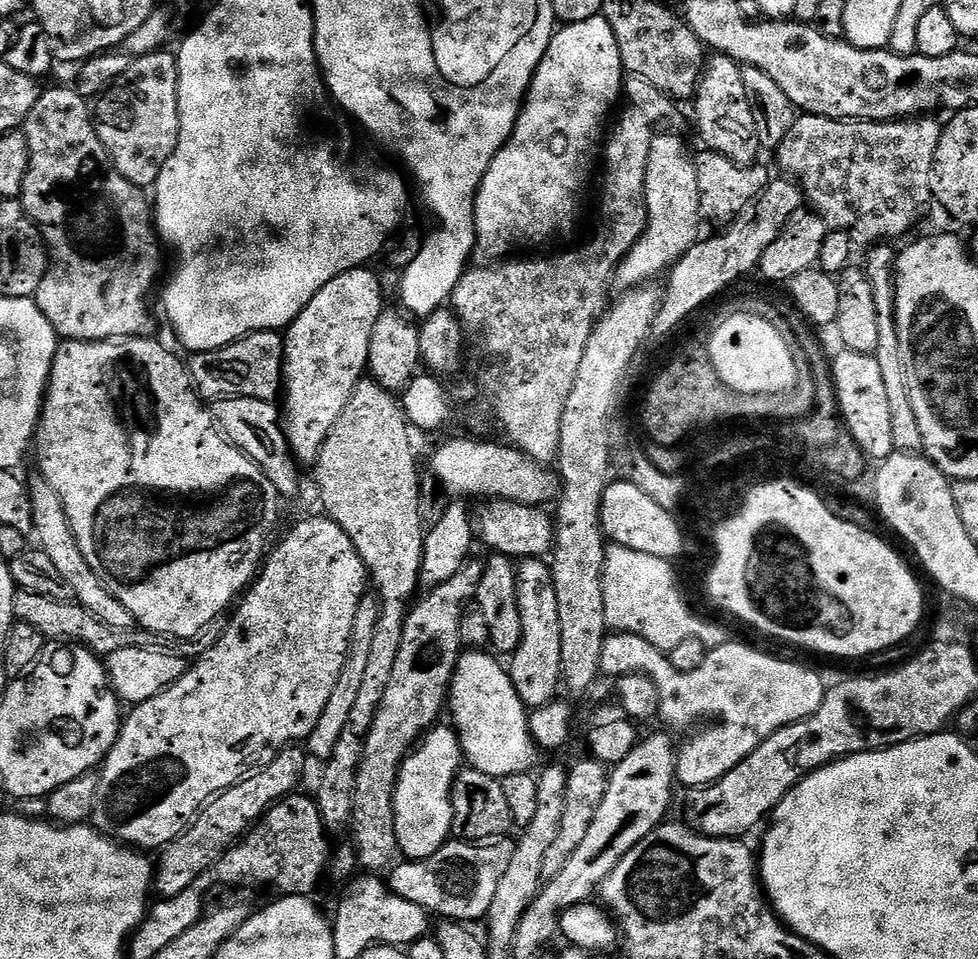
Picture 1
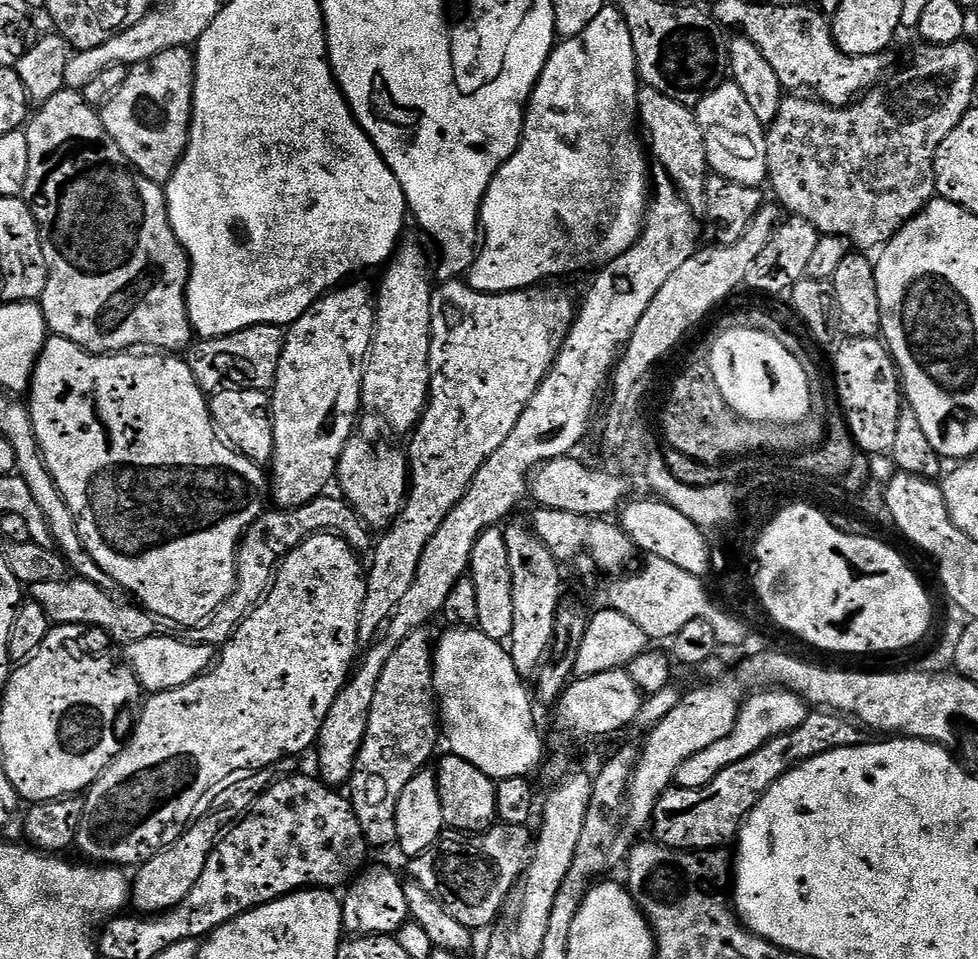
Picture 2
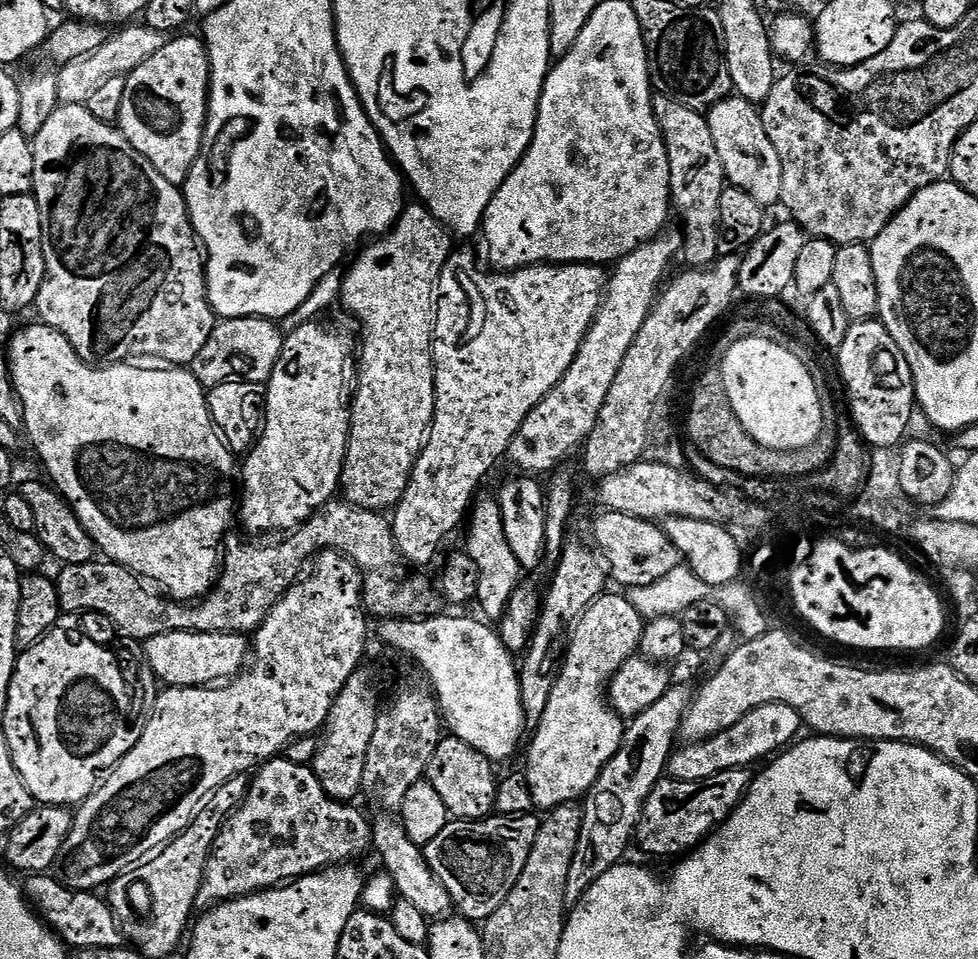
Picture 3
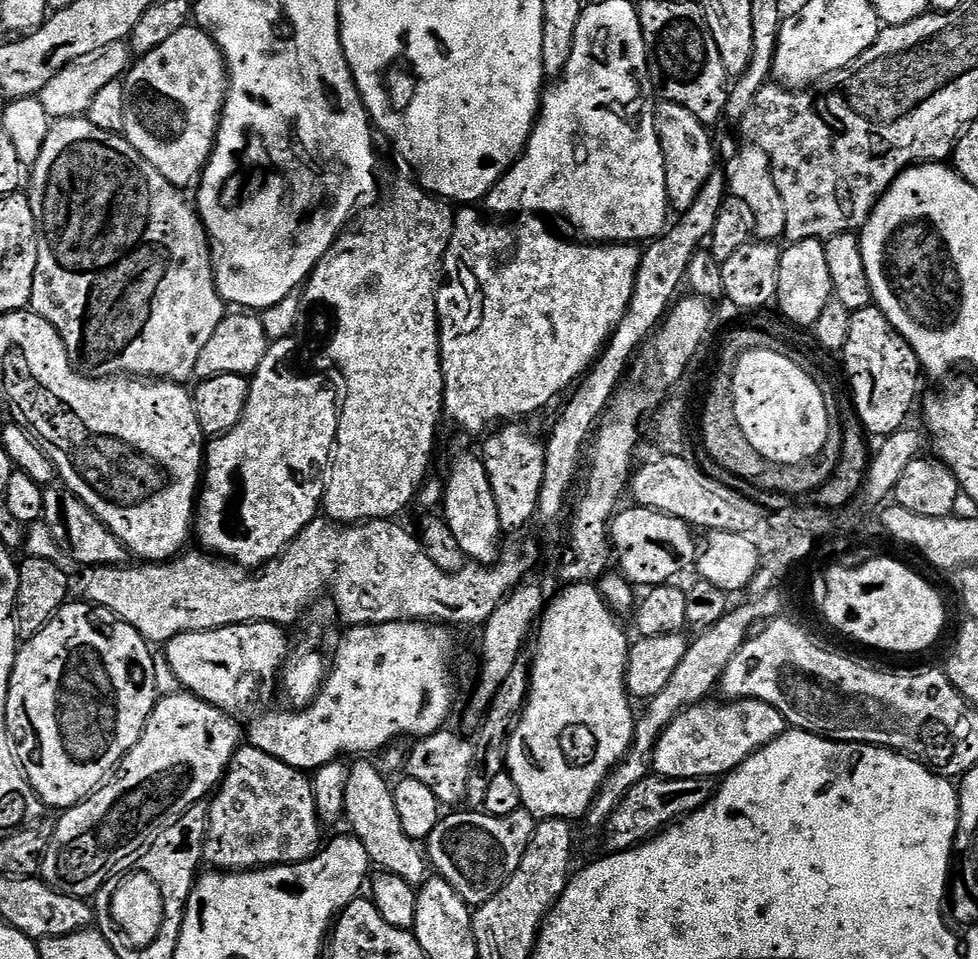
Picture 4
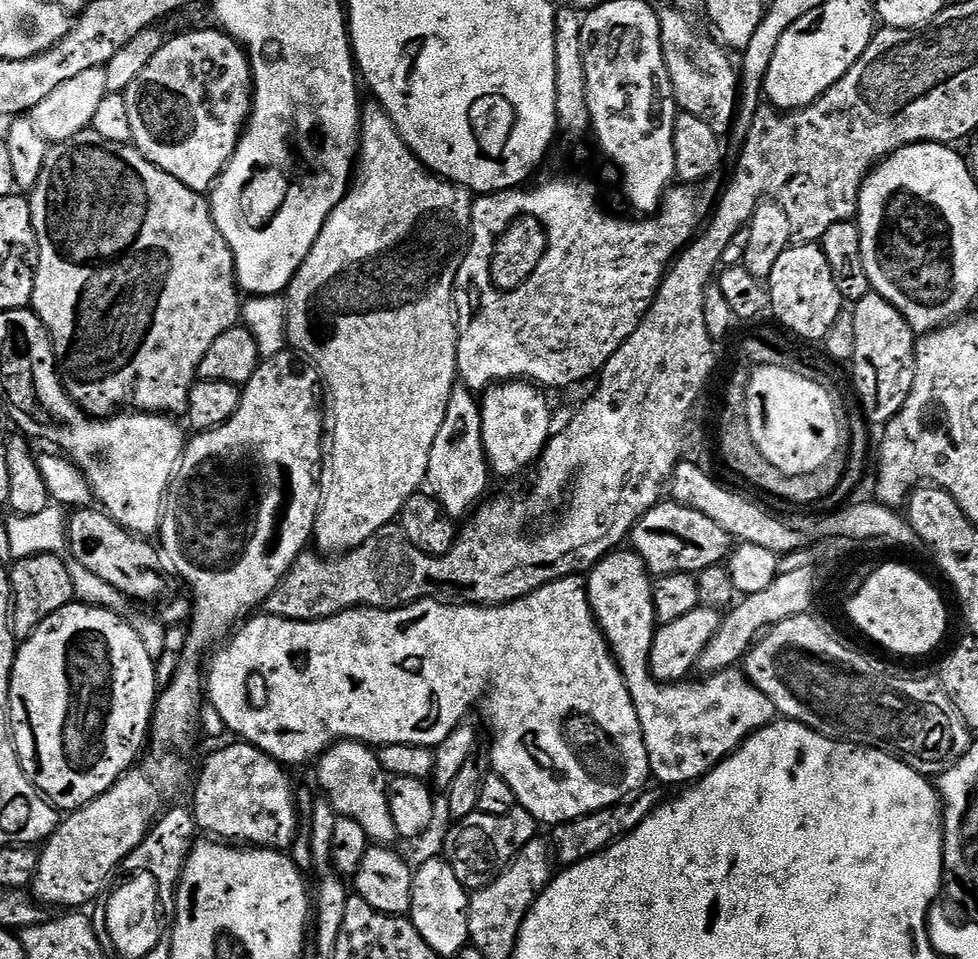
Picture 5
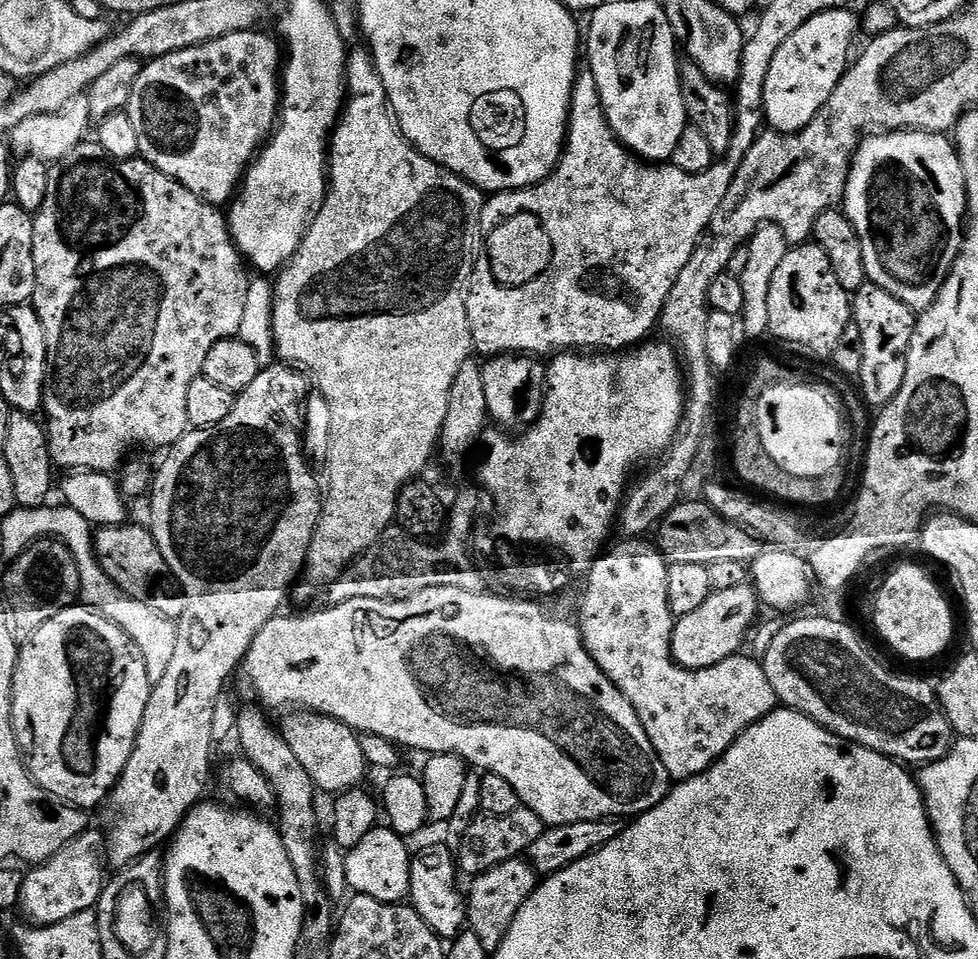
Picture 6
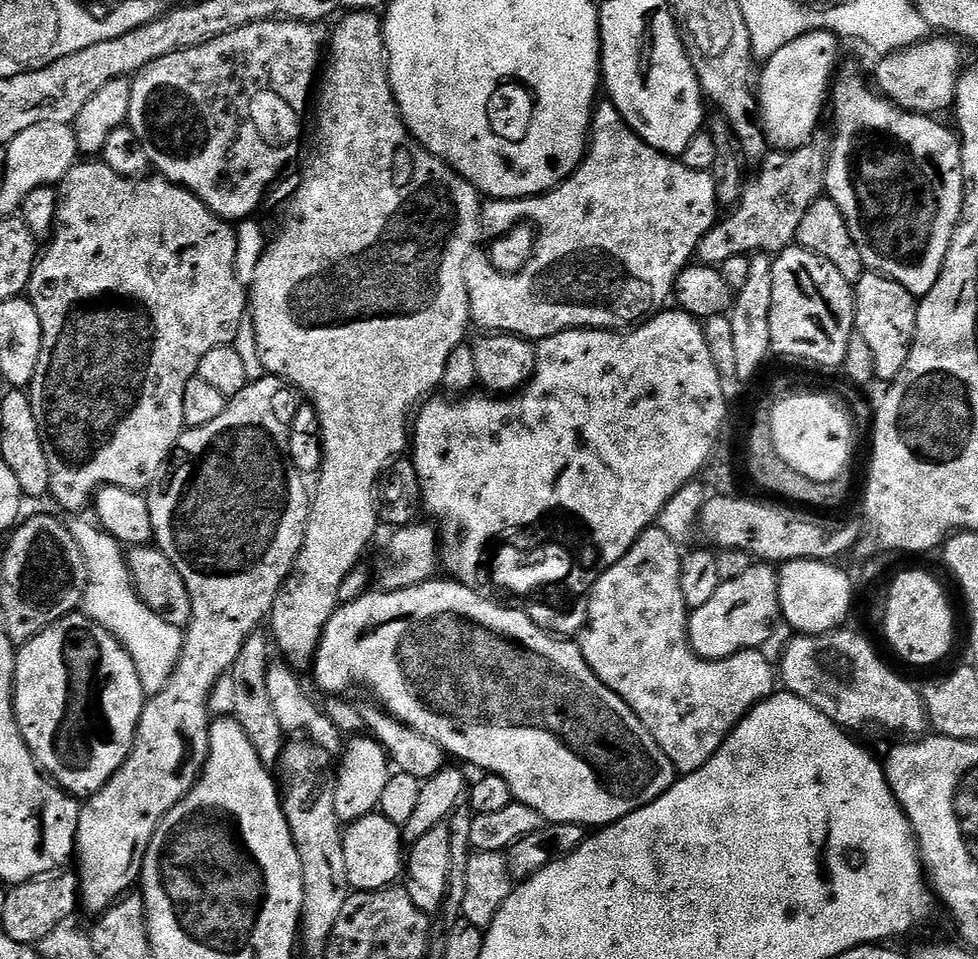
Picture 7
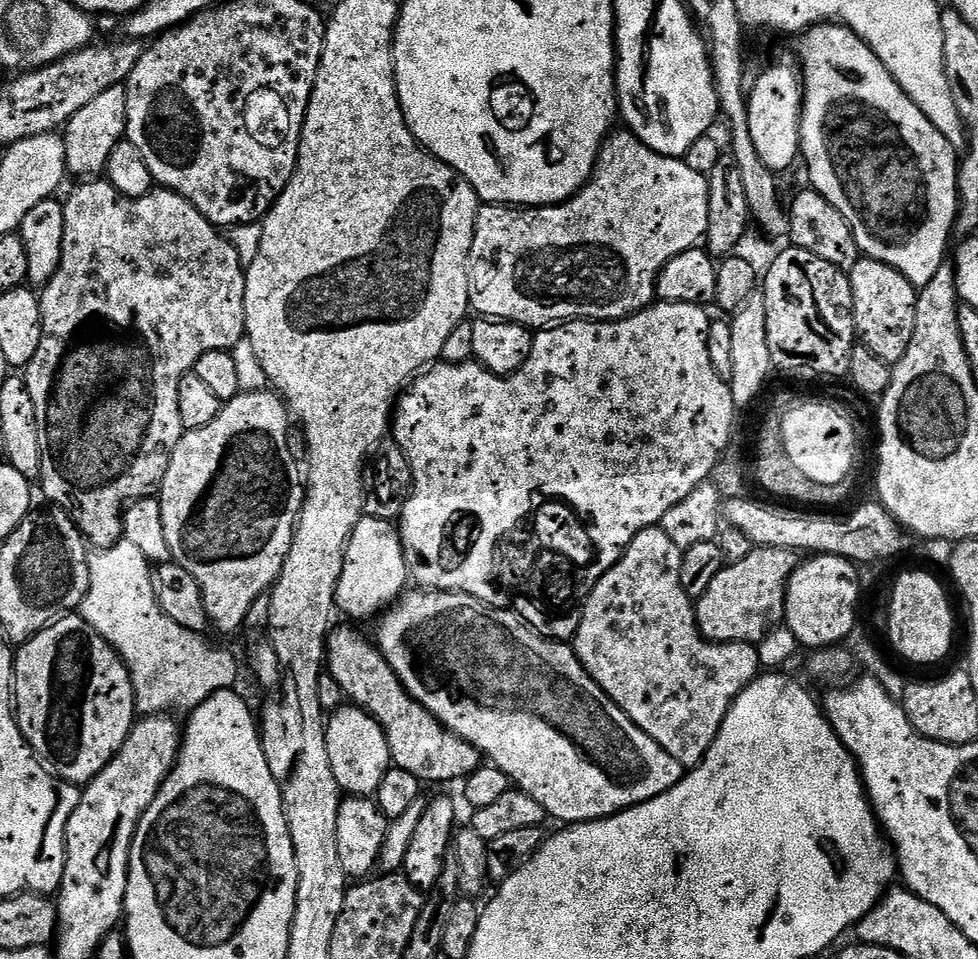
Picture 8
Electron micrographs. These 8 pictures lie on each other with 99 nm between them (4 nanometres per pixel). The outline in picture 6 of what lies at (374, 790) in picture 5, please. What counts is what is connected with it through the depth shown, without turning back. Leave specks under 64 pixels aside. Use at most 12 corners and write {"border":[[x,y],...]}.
{"border":[[292,710],[286,742],[321,793],[361,787],[360,736],[329,716]]}

